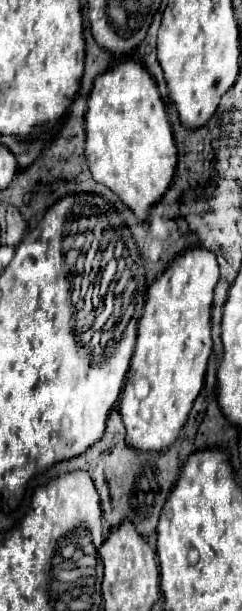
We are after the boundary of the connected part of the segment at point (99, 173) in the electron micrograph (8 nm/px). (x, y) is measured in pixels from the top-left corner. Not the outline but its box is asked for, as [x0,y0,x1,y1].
[86,60,178,222]

